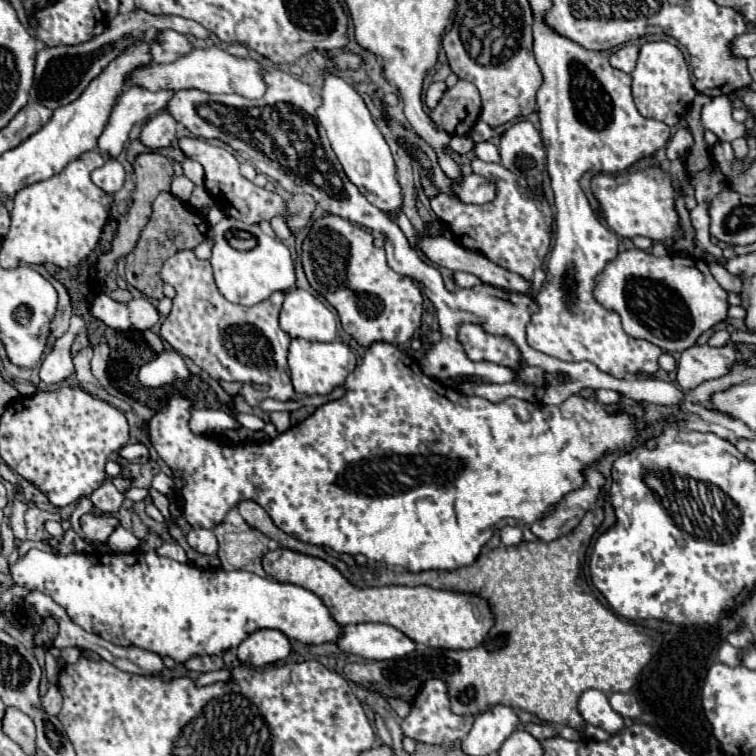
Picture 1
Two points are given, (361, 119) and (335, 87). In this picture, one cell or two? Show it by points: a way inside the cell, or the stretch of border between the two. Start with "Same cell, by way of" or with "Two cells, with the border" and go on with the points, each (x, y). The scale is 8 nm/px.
Same cell, by way of (350, 104)

